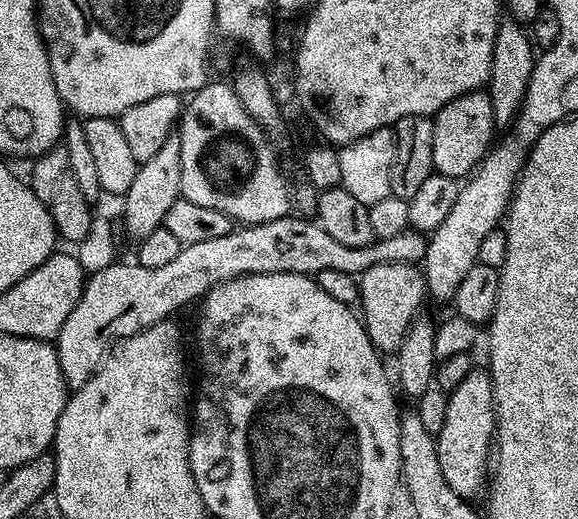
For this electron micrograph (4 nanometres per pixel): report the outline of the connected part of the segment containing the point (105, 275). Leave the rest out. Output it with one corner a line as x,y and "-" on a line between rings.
286,216
279,220
267,220
263,224
255,224
254,226
242,225
240,228
234,228
231,232
227,232
227,236
218,236
212,240
202,240
200,244
191,244
190,246
182,246
179,256
175,256
175,260
171,260
168,264
163,264
160,268
143,268
136,264
128,266
124,260
118,260
113,265
103,268
103,272
95,272
88,275
85,280
85,287
83,288
83,296
79,296
79,304
75,304
75,308
71,308
71,316
67,316
67,320
63,320
61,331
58,332
55,345
57,348
57,355
59,356
59,368
65,377
65,385
69,388
76,388
82,386
89,377
92,376
101,365
103,359
110,353
111,347
118,340
122,338
129,338
132,334
138,334
140,330
146,330
148,326
153,326
157,322
164,322
176,310
184,308
188,302
196,303
198,300
205,297
210,290
215,286
221,286
224,282
229,282
233,278
241,278
245,274
308,274
315,276
319,272
323,272
327,268
331,268
335,272
347,272
354,276
360,276
363,272
367,272
367,268
371,268
375,264
387,264
388,262
411,262
414,264
420,263
425,257
425,244
427,241
426,235
419,230
407,229
399,232
399,236
391,236
390,238
379,238
366,246
359,248
351,248
347,244
339,244
339,240
334,240
332,236
327,236
327,232
316,221
310,220
305,216

